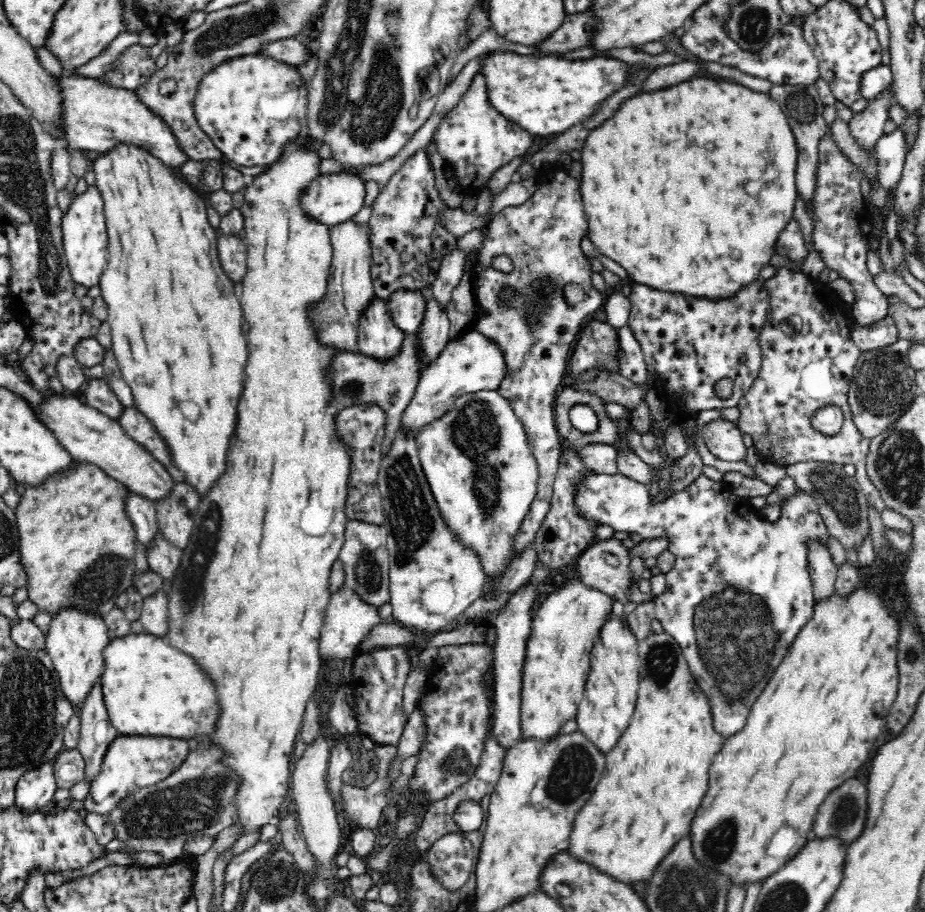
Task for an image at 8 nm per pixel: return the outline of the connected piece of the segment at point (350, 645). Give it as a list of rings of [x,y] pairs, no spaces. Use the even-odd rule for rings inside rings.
[[[345,585],[331,592],[331,599],[325,610],[325,617],[321,626],[318,654],[321,662],[330,660],[342,660],[348,663],[356,645],[364,638],[364,632],[369,628],[384,622],[377,613],[377,609],[366,604],[358,594]]]

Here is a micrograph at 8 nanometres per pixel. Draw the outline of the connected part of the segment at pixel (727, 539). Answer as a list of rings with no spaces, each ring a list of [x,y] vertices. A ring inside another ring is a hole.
[[[589,470],[585,475],[579,478],[579,481],[574,487],[574,507],[577,514],[583,518],[594,520],[597,524],[607,524],[615,531],[622,532],[636,532],[644,539],[656,537],[668,537],[670,539],[670,546],[668,550],[674,555],[674,566],[665,574],[666,588],[663,594],[660,594],[654,601],[655,618],[658,619],[666,634],[670,634],[682,647],[684,657],[688,660],[692,674],[696,676],[696,682],[704,688],[704,692],[708,692],[710,700],[712,700],[712,716],[713,724],[722,736],[729,737],[737,732],[740,732],[746,724],[750,706],[754,704],[756,697],[766,686],[766,682],[770,680],[774,668],[780,664],[780,660],[784,658],[784,652],[788,650],[788,644],[792,644],[796,632],[808,622],[813,612],[813,604],[815,603],[815,596],[813,591],[813,584],[811,583],[811,574],[808,570],[807,550],[805,542],[810,538],[818,538],[824,540],[828,536],[827,526],[823,518],[818,512],[816,503],[799,490],[799,494],[791,500],[782,502],[782,514],[776,522],[764,520],[758,516],[758,513],[753,510],[747,500],[744,500],[740,493],[732,488],[728,482],[714,482],[710,480],[703,473],[696,477],[685,490],[676,492],[664,502],[652,505],[648,498],[648,488],[640,482],[632,480],[630,477],[618,473],[614,475],[600,474],[596,471]],[[748,664],[756,664],[756,672],[740,672],[738,668],[748,668]]]

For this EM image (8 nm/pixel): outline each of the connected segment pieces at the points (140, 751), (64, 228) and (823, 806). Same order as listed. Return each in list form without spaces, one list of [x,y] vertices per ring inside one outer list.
[[[118,735],[110,744],[108,752],[104,757],[101,764],[100,772],[98,776],[95,776],[91,780],[90,790],[83,800],[85,810],[92,812],[98,812],[104,814],[105,812],[112,812],[114,808],[118,807],[118,804],[125,800],[130,794],[136,792],[136,790],[142,790],[142,788],[148,788],[156,786],[163,782],[186,760],[192,747],[189,741],[178,740],[177,738],[168,738],[164,736],[122,736]]]
[[[90,185],[84,193],[72,198],[70,206],[61,212],[60,232],[71,280],[89,289],[98,285],[107,261],[107,234],[103,202],[93,186]]]
[[[856,778],[832,790],[820,804],[816,818],[812,822],[815,839],[826,836],[841,836],[841,840],[851,844],[862,835],[868,818],[867,785]]]

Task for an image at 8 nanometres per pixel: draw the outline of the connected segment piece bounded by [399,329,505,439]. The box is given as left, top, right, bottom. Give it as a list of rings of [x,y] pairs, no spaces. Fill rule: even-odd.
[[[475,329],[458,340],[450,340],[440,355],[423,370],[414,397],[401,412],[399,428],[402,429],[402,435],[415,439],[425,427],[454,410],[455,403],[464,395],[486,390],[497,391],[504,372],[504,357],[497,345],[489,342]]]

